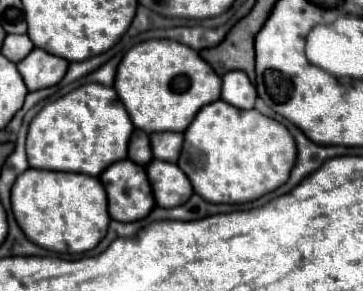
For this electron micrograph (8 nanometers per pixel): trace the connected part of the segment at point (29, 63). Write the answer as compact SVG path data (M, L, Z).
M34 48L20 64L18 72L22 74L30 92L56 86L68 70L68 62L54 54L46 54L44 50Z

